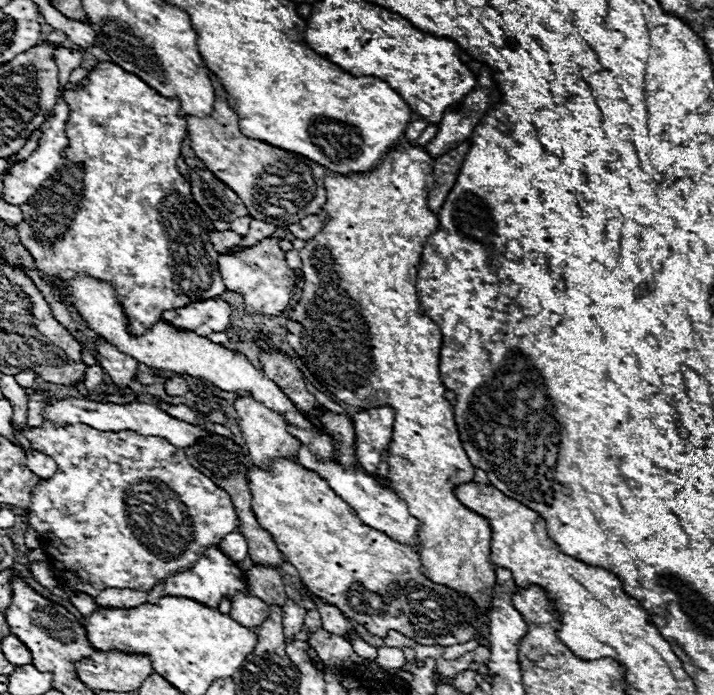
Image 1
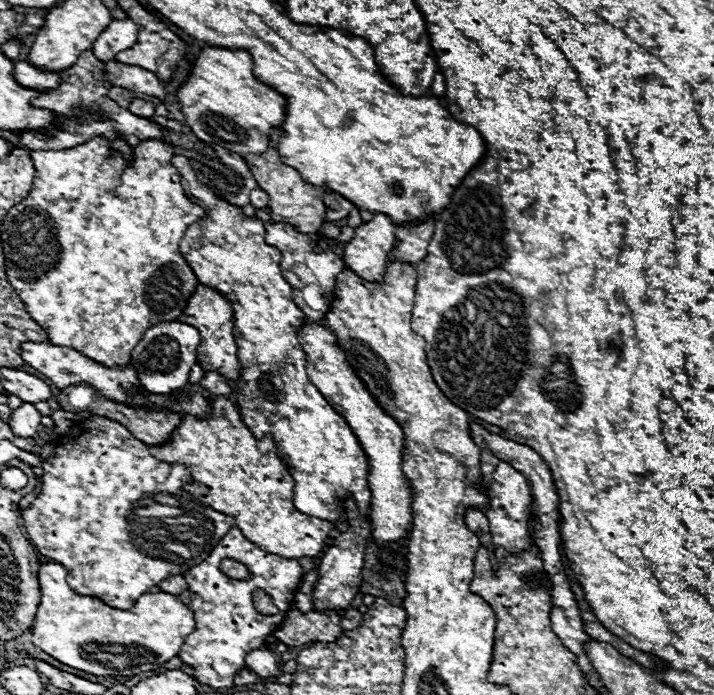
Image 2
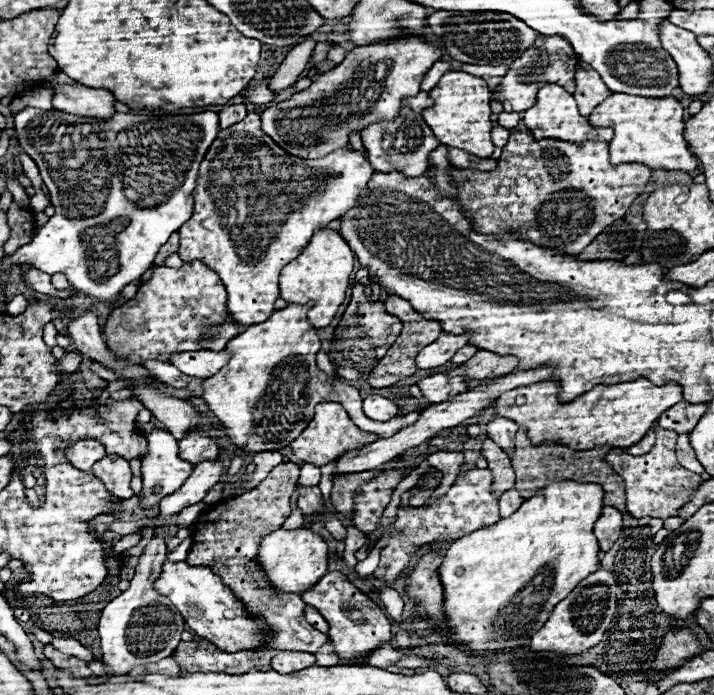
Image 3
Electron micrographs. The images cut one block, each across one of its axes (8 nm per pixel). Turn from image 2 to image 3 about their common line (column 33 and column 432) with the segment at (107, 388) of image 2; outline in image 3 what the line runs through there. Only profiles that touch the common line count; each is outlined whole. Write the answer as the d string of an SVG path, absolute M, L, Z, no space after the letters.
M442 332L438 336L438 340L434 340L432 344L428 344L426 348L422 348L422 352L416 356L416 364L418 368L436 368L442 366L446 362L452 360L452 356L468 344L468 336L472 336L472 332L464 332L464 334L450 334L450 332Z

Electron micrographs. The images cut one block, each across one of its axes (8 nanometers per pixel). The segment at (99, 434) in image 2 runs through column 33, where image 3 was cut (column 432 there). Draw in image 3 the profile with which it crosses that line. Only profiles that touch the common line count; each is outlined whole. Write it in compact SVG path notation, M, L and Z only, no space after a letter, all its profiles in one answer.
M470 470L466 474L460 474L454 482L454 486L436 502L430 502L420 508L406 508L400 506L398 520L384 528L384 534L394 534L394 538L388 542L386 548L382 548L382 558L378 566L378 574L374 574L384 584L392 584L400 574L408 570L408 562L412 560L412 554L424 546L434 542L446 542L446 540L458 540L478 528L484 528L488 524L494 524L500 520L498 516L498 498L492 496L492 474L490 470Z

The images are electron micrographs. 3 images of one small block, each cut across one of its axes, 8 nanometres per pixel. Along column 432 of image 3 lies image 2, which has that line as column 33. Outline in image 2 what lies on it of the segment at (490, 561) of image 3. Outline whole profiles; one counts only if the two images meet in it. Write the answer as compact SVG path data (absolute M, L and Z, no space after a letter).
M46 560L46 564L38 570L38 584L40 584L40 604L32 624L32 642L58 662L72 666L76 670L94 674L94 676L136 676L142 672L158 670L170 658L174 658L184 644L186 636L194 632L194 612L182 604L172 594L144 594L130 610L118 610L94 596L76 594L66 582L66 568L54 560Z

